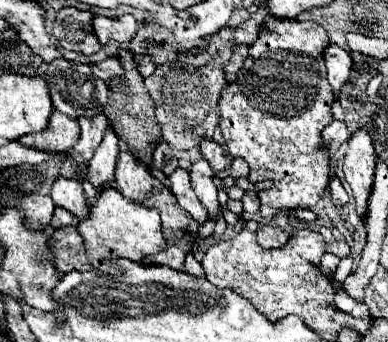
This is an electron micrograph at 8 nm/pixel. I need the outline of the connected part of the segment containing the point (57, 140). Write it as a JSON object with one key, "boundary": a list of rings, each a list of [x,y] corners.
{"boundary":[[[55,110],[51,114],[47,130],[21,136],[21,140],[17,140],[17,142],[25,144],[27,148],[57,154],[57,152],[69,152],[73,148],[73,144],[77,142],[77,136],[79,136],[77,120],[73,120],[69,116],[63,116],[61,112]]]}

